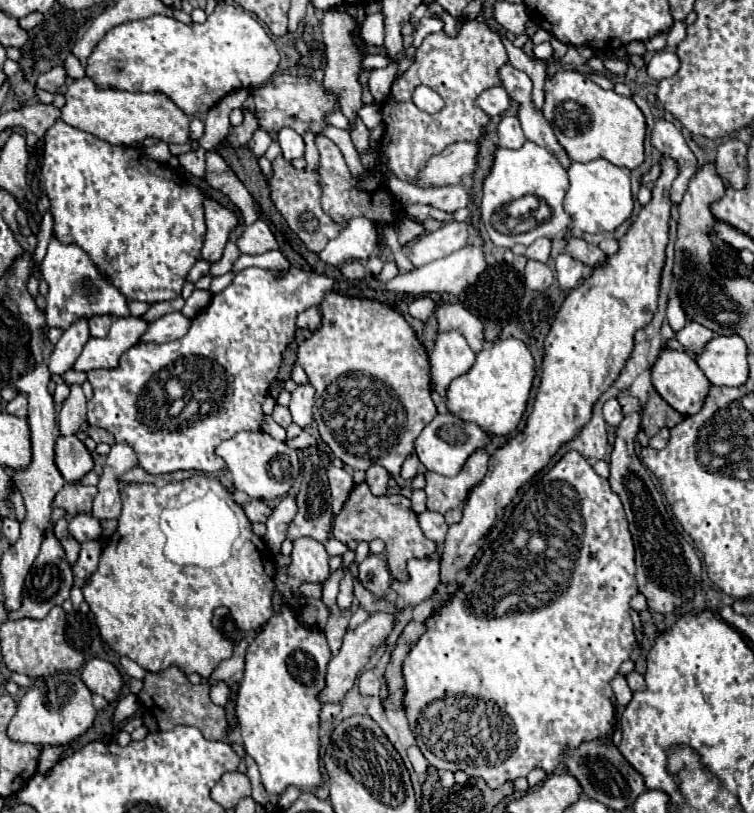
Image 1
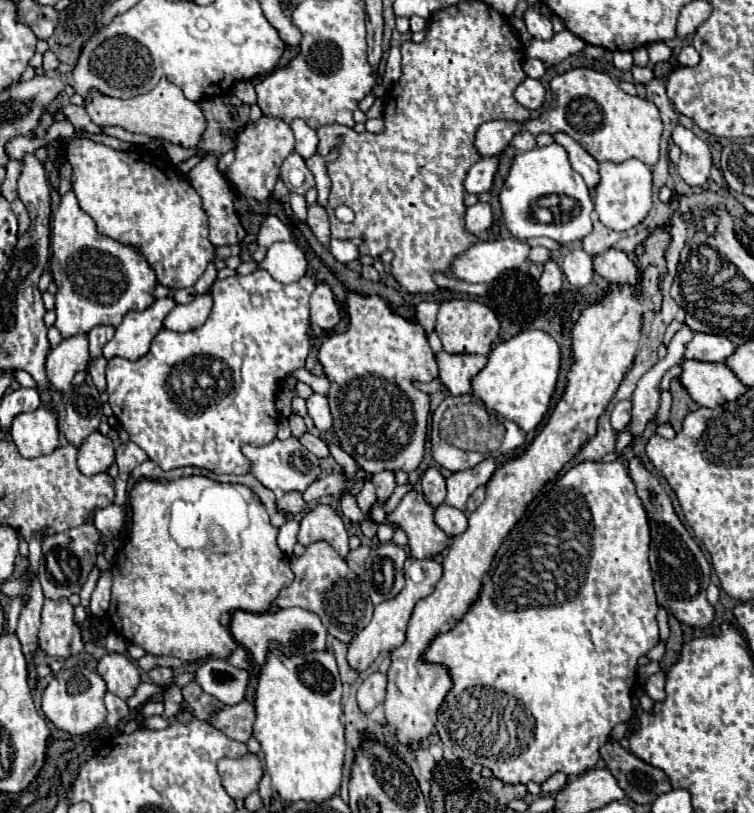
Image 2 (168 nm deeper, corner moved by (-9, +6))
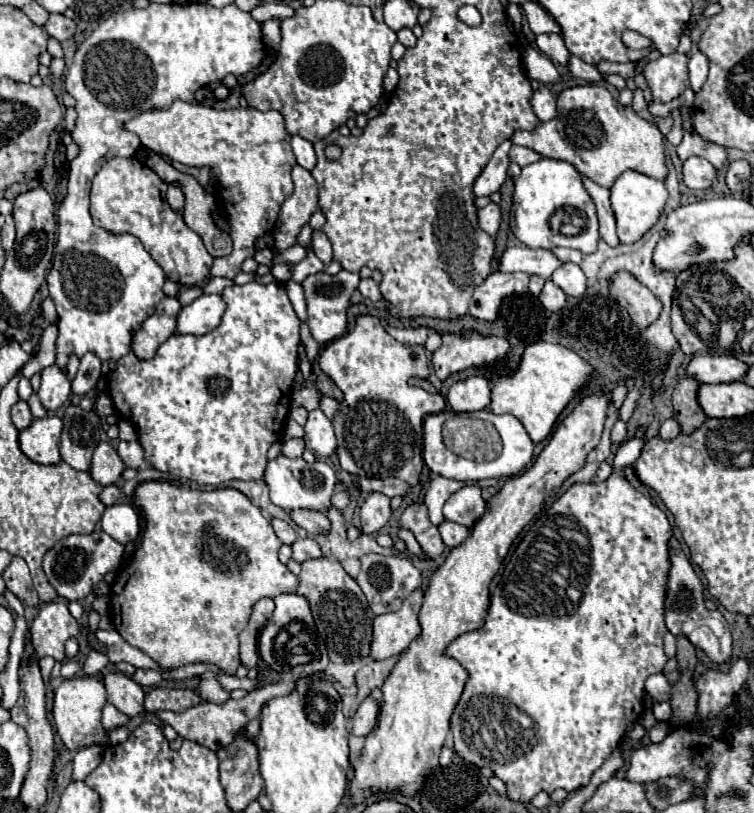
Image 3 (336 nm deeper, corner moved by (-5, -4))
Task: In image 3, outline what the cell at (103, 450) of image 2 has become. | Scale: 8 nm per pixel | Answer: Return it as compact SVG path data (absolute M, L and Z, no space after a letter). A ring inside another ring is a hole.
M100 444L100 446L96 448L94 458L92 458L90 476L92 476L100 486L116 484L124 470L126 470L126 466L124 466L122 458L116 454L116 448L112 448L110 444Z

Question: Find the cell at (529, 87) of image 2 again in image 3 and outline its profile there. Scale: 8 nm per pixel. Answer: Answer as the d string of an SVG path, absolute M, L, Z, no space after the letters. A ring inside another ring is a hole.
M540 86L534 96L532 96L532 108L536 112L536 116L546 122L552 120L556 116L556 96L550 92L548 86Z

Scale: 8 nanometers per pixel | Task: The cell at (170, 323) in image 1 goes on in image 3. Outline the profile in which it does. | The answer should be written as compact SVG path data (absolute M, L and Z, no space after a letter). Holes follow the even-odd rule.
M202 294L178 314L178 334L206 334L220 324L226 306L220 294Z

